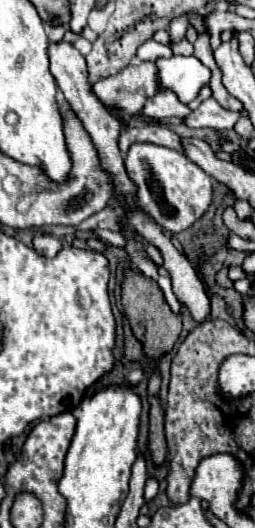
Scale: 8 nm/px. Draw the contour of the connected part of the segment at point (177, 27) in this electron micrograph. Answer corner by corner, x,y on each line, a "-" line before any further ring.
187,16
173,18
173,22
169,24
169,34
171,34
171,40
173,40
173,42
183,40
183,38
185,38
185,30
187,30
187,26
189,26

